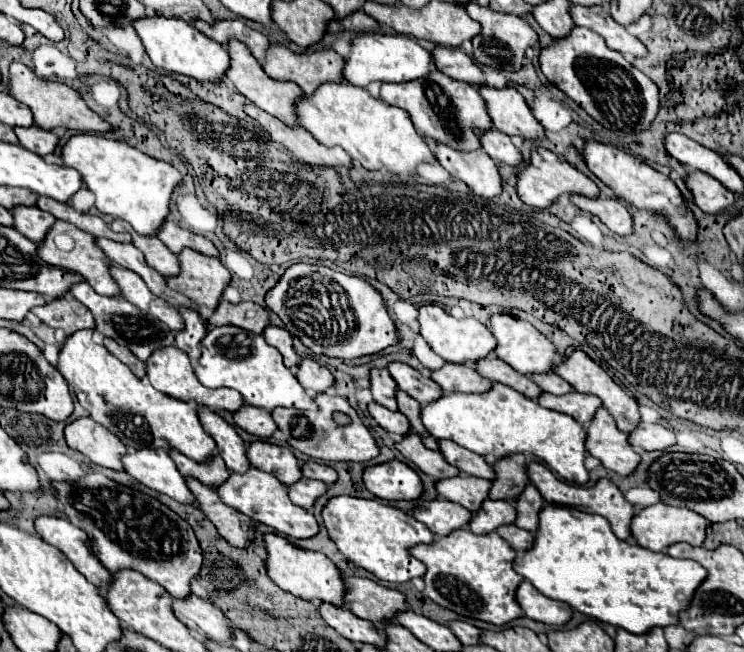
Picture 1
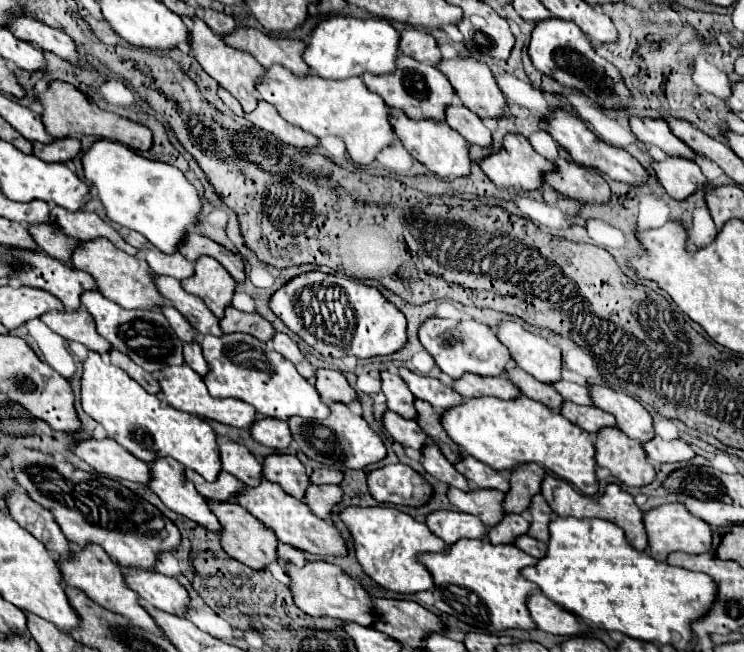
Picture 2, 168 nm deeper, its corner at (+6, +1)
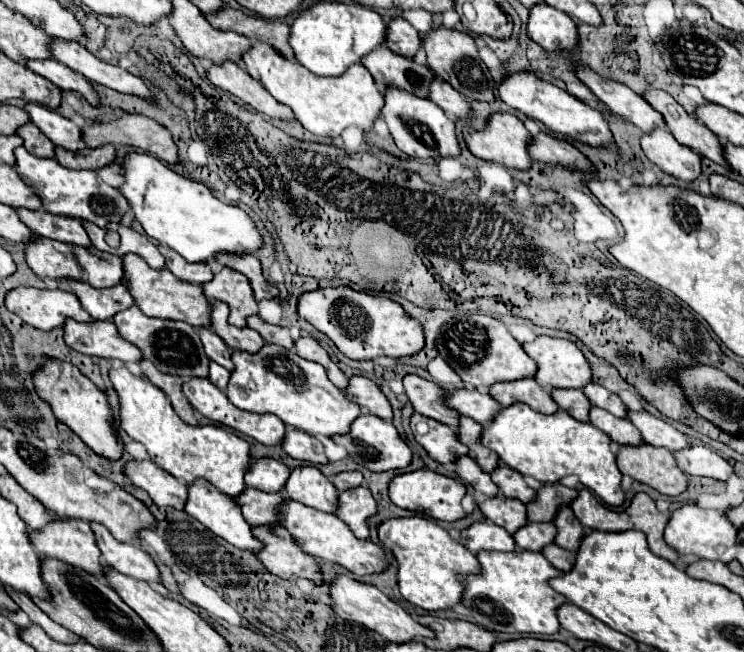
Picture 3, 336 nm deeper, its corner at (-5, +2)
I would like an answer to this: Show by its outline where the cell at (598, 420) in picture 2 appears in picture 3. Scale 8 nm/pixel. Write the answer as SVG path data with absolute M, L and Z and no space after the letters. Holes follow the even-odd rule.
M599 407L591 409L591 425L611 435L617 445L641 445L643 437L629 419L619 419Z

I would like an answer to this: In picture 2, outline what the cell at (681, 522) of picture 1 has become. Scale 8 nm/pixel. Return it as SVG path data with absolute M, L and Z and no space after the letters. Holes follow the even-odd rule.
M680 502L662 504L658 508L644 512L644 528L648 534L648 548L654 554L670 554L676 550L688 554L702 554L710 550L710 542L712 542L710 526L704 520L692 516Z

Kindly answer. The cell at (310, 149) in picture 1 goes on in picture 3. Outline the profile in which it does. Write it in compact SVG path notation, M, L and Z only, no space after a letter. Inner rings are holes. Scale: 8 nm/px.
M223 61L221 65L213 63L209 69L207 69L207 79L227 91L227 93L233 93L235 97L243 99L247 105L251 105L257 113L263 113L271 119L283 119L283 121L295 121L293 117L293 111L287 109L285 105L281 105L277 99L273 99L265 87L251 79L247 75L247 71L239 65L239 63L233 63L233 61Z

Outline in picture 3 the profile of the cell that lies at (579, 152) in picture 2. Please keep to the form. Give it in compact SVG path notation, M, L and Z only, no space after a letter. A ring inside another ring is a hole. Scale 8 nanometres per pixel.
M519 71L513 75L507 75L501 85L499 85L499 99L503 103L507 103L509 107L519 109L521 113L525 113L531 119L539 119L541 123L545 123L553 133L559 135L569 135L581 143L593 145L593 147L611 147L615 151L615 145L611 141L611 131L607 127L607 121L603 119L603 115L595 109L591 109L589 105L585 105L583 101L579 101L577 97L569 95L567 91L559 89L553 83L547 83L543 79L539 79L535 73L531 71Z

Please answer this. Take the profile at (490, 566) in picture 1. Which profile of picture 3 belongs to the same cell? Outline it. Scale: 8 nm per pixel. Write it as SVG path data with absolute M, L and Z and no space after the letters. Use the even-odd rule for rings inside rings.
M481 551L479 563L483 571L479 575L469 575L465 581L463 605L471 611L477 625L497 631L497 633L525 633L525 635L553 635L561 629L557 619L557 609L567 603L567 599L555 593L549 579L559 577L561 571L551 567L551 563L535 551Z

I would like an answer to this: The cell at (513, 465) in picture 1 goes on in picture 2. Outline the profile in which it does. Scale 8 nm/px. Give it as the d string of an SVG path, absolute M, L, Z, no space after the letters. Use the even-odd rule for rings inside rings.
M520 464L510 472L510 490L504 494L502 508L506 512L524 512L530 498L540 492L540 480L544 478L544 468L538 464Z

